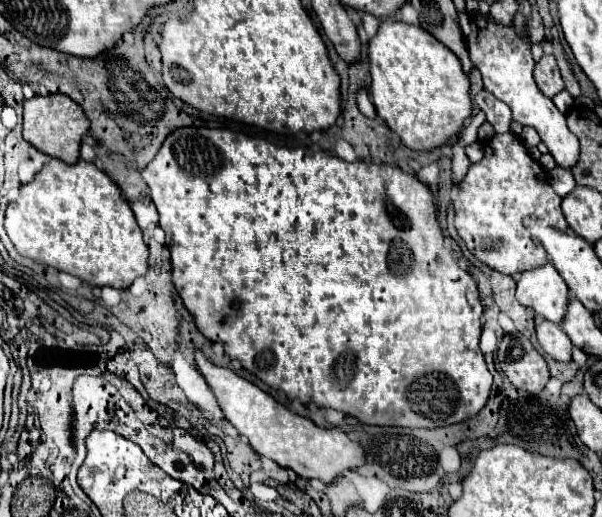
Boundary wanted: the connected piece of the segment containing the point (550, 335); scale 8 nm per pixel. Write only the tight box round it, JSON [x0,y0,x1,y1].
[536,319,572,363]

